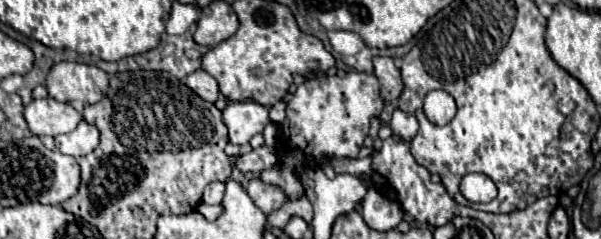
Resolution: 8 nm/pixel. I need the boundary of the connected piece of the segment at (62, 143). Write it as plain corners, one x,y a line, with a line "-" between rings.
80,121
74,131
64,133
64,135
56,135
54,141
56,141
56,151
72,155
72,157
78,159
82,155
92,153
98,147
100,133
94,125
90,125
86,121

